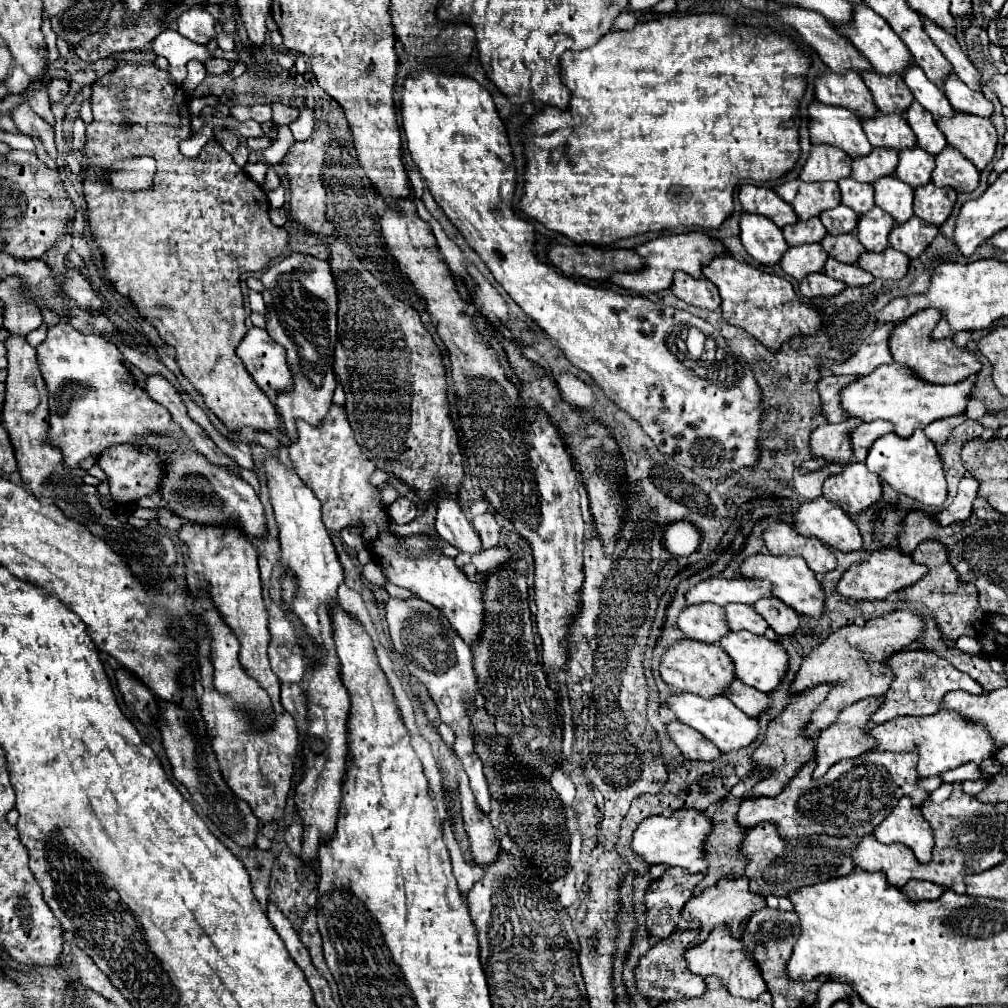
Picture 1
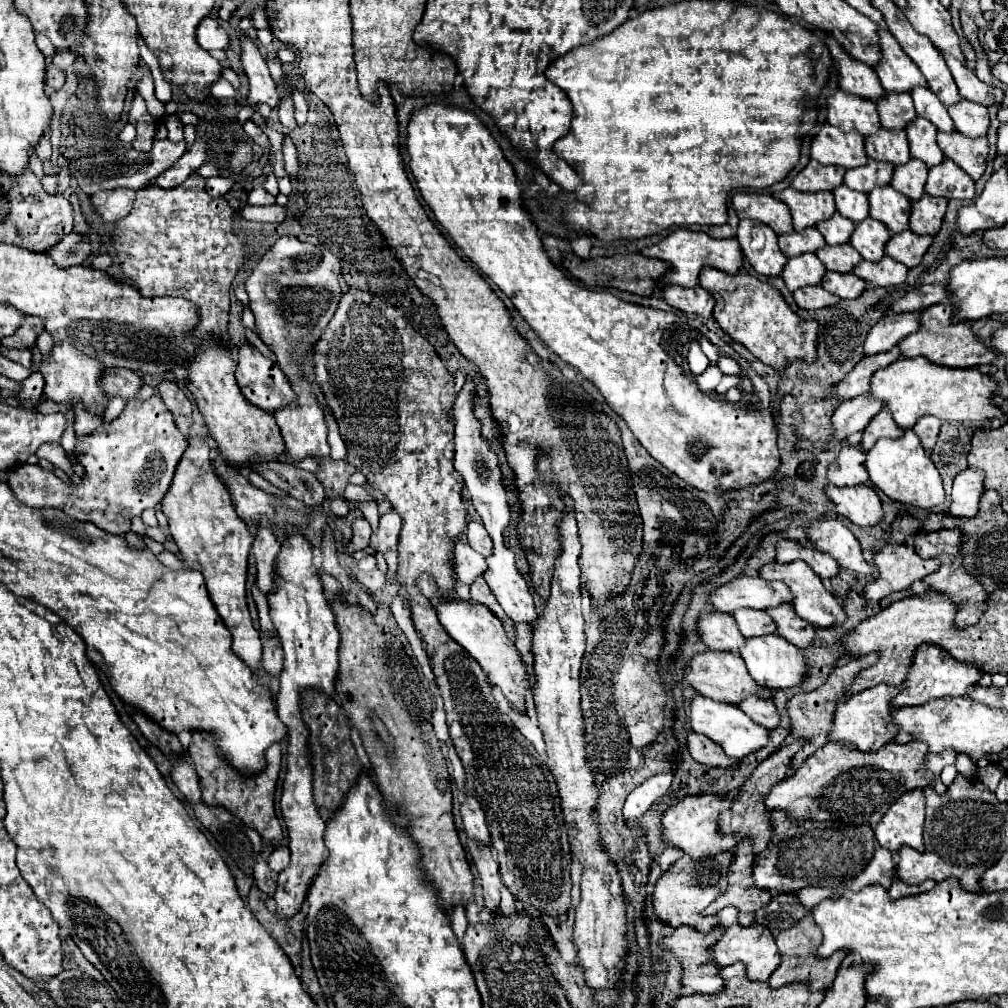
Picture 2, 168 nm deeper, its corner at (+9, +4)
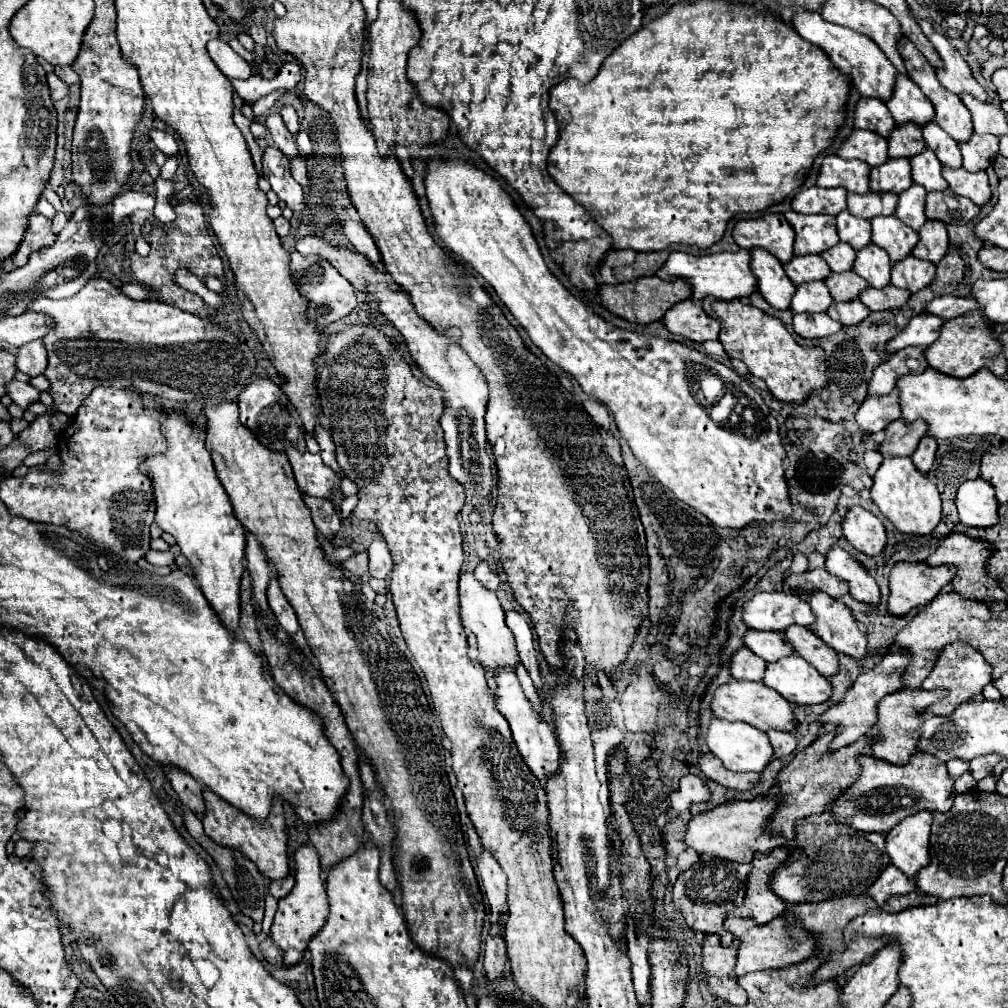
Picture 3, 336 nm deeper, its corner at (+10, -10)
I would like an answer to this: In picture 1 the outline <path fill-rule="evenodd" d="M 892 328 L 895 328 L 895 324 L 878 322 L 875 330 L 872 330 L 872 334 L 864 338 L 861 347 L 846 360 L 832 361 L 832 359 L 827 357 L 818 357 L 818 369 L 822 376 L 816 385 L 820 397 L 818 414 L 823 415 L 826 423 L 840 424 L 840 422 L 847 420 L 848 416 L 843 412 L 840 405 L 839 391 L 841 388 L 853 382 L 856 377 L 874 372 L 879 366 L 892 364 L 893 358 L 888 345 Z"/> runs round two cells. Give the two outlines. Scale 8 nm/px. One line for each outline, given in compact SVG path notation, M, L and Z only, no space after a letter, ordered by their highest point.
M878 322L872 334L864 338L861 347L846 360L832 361L827 357L818 357L821 376L860 377L874 372L879 366L892 364L893 358L888 345L892 328L895 328L895 324Z
M825 376L817 381L817 391L820 397L818 414L823 415L828 424L840 424L847 420L847 414L840 405L839 391L855 380L853 376Z

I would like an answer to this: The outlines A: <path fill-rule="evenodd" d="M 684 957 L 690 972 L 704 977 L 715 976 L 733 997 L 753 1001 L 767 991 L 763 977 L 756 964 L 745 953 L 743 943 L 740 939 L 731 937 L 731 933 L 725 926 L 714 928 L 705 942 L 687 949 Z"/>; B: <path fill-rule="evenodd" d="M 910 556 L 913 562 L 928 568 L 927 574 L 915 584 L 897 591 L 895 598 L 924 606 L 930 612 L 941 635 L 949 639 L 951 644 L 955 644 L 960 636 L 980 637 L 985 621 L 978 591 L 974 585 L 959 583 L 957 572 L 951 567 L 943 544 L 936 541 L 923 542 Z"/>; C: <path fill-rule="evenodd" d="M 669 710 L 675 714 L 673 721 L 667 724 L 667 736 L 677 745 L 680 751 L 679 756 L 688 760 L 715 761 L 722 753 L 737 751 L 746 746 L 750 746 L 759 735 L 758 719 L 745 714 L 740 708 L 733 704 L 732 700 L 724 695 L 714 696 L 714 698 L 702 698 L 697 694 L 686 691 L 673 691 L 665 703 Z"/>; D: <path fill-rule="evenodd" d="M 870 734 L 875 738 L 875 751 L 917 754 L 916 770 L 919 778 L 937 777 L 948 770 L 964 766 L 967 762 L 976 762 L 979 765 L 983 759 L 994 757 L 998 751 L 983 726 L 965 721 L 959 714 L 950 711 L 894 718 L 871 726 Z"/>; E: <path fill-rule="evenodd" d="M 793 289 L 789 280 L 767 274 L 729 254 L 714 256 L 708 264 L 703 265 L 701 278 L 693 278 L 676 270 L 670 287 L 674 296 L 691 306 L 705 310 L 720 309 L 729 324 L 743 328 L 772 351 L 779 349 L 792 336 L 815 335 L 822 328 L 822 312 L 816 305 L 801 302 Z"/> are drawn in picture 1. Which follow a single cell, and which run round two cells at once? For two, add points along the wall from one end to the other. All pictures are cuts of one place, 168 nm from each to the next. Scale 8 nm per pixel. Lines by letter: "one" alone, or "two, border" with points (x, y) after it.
A: one
B: one
C: two, border (676, 718), (678, 721), (696, 729), (722, 752)
D: one
E: two, border (702, 277), (706, 277), (718, 289), (721, 301), (719, 304), (720, 308)

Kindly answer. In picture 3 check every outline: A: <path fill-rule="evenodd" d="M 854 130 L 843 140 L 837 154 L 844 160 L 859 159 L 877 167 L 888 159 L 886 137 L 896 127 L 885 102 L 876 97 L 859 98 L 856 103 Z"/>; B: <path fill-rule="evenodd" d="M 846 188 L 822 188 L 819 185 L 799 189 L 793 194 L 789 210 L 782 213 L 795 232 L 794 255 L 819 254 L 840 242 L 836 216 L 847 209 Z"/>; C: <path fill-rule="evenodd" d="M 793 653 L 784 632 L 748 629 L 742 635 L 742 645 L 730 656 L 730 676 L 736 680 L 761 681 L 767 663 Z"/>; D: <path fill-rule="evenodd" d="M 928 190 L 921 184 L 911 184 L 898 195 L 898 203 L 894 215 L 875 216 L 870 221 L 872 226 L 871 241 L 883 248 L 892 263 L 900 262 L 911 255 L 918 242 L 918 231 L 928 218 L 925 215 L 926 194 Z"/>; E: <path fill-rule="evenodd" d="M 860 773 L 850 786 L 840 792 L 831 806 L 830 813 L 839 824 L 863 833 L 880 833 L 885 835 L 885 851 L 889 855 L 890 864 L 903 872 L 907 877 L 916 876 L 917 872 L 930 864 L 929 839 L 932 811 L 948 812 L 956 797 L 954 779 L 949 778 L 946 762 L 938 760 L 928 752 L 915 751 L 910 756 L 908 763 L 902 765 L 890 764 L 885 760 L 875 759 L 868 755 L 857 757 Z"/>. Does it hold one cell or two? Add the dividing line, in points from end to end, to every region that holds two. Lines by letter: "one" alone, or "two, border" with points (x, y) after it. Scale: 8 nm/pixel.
A: two, border (855, 129), (872, 129), (885, 137)
B: two, border (789, 208), (801, 213), (829, 213), (835, 216)
C: two, border (742, 645), (748, 647), (767, 662)
D: two, border (893, 215), (896, 215), (917, 231)
E: two, border (931, 811), (929, 809), (919, 809), (906, 815), (886, 835)

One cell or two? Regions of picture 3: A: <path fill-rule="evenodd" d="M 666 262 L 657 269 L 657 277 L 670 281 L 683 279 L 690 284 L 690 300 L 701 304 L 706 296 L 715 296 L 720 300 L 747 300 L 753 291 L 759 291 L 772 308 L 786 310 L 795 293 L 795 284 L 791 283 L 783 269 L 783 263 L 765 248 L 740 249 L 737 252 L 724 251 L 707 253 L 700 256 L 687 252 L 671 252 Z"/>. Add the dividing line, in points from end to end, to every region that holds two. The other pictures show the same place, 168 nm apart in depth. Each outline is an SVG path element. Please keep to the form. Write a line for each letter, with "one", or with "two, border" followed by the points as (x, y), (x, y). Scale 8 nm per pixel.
A: two, border (750, 251), (748, 266), (756, 280), (757, 289)

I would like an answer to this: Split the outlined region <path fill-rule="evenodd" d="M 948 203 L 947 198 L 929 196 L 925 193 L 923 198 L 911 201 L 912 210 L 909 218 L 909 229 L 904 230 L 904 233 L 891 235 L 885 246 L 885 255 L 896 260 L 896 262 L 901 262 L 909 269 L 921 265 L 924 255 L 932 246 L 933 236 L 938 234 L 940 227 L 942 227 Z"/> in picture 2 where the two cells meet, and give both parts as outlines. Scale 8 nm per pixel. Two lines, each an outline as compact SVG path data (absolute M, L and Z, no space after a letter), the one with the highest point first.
M923 194L923 198L911 201L909 229L914 234L935 236L943 224L949 201L947 198Z
M907 229L904 233L891 235L885 246L885 255L912 269L921 265L932 243L933 237L914 234Z

